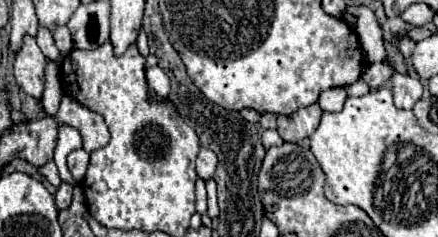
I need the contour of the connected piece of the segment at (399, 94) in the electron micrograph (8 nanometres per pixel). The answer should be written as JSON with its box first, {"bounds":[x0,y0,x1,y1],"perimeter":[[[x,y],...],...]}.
{"bounds":[390,73,422,109],"perimeter":[[[394,73],[390,81],[394,91],[394,103],[398,109],[412,109],[414,103],[422,97],[422,83],[418,77]]]}

